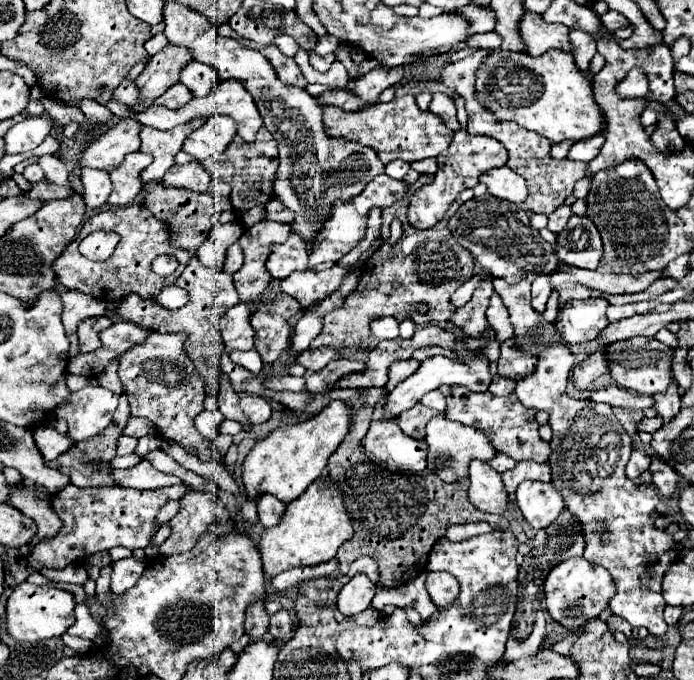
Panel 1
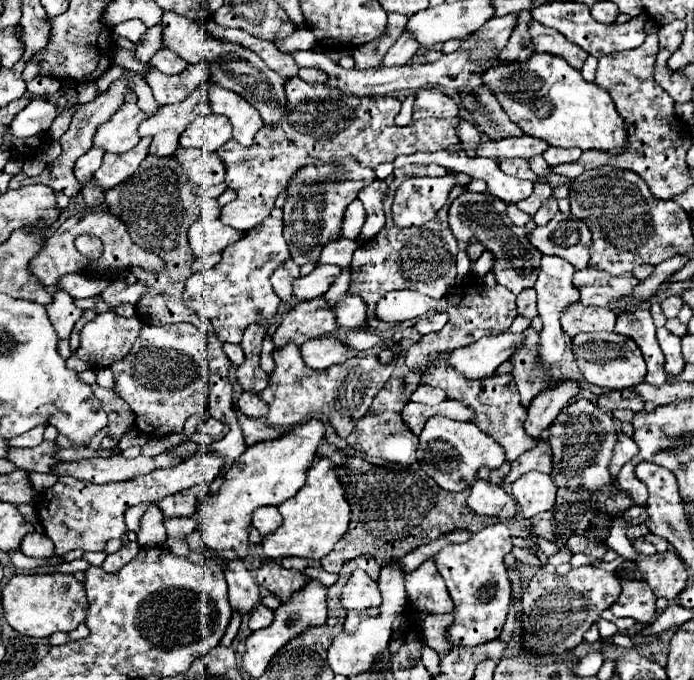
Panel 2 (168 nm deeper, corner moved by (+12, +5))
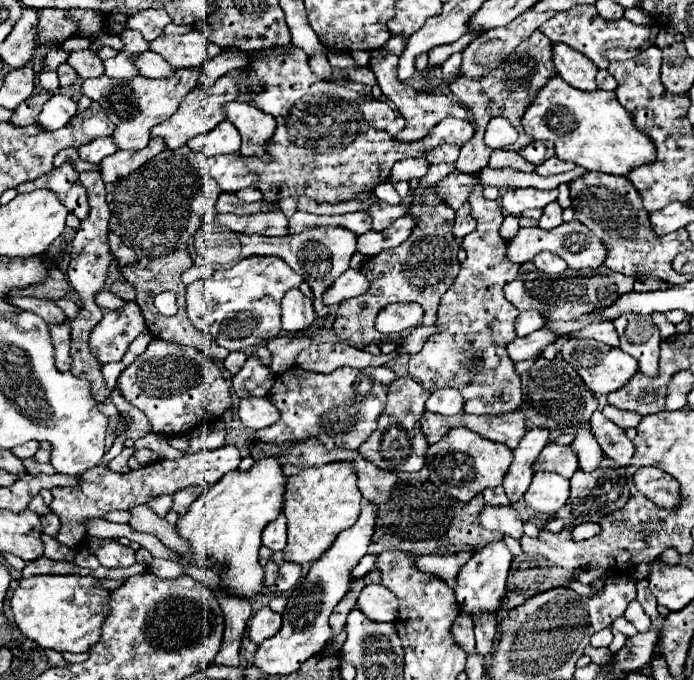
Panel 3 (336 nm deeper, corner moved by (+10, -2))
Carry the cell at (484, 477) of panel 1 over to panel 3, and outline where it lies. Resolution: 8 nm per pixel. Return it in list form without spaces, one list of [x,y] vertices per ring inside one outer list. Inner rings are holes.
[[[484,506],[478,520],[486,530],[496,530],[496,532],[502,532],[504,536],[512,536],[516,540],[520,540],[524,534],[522,532],[522,518],[510,506],[500,506],[500,508]]]

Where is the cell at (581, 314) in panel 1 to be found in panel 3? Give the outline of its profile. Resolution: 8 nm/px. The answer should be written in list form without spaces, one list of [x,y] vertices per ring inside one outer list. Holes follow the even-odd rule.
[[[596,322],[596,324],[590,324],[584,330],[570,334],[570,338],[572,336],[574,338],[594,338],[594,340],[604,342],[608,346],[618,346],[618,334],[616,334],[612,322]]]

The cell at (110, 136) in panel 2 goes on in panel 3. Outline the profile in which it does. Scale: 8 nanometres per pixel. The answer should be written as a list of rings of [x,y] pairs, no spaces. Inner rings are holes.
[[[182,68],[176,70],[174,76],[168,76],[166,80],[150,80],[142,76],[134,76],[130,80],[118,80],[108,76],[98,76],[92,80],[84,80],[82,92],[98,102],[108,118],[116,124],[116,130],[112,134],[114,142],[120,146],[120,150],[142,150],[150,142],[150,130],[168,120],[180,106],[182,98],[198,84],[200,68]]]

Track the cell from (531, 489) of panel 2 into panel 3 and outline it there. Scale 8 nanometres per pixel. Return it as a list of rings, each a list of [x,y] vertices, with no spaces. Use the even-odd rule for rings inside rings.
[[[536,472],[534,480],[524,494],[524,502],[538,514],[554,516],[570,496],[570,480],[556,472]]]

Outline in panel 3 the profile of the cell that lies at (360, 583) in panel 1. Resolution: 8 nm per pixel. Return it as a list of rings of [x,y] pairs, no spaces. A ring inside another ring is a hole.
[[[368,584],[356,606],[376,622],[394,622],[398,616],[398,598],[382,584]]]

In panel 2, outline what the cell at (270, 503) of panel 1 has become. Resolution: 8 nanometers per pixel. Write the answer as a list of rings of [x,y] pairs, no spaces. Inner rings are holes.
[[[260,507],[252,513],[252,525],[262,533],[262,535],[268,535],[272,533],[274,529],[278,529],[282,523],[282,517],[278,513],[276,507]]]

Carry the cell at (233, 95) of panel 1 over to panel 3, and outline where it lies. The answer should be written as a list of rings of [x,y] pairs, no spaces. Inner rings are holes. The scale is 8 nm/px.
[[[246,102],[226,104],[226,114],[242,136],[240,154],[268,160],[266,144],[274,136],[274,128],[276,128],[274,116],[268,116]]]

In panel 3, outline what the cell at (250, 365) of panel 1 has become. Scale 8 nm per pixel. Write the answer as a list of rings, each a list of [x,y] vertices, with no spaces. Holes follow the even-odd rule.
[[[230,352],[230,356],[224,360],[224,368],[230,374],[236,374],[242,368],[244,362],[246,362],[246,354],[244,352]]]

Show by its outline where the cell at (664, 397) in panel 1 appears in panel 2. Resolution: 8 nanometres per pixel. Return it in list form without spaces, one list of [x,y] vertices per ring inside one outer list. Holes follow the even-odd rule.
[[[640,307],[618,315],[614,331],[620,335],[632,337],[638,343],[648,365],[648,375],[644,381],[650,385],[664,385],[666,383],[664,353],[656,341],[656,327],[652,323],[652,315],[648,307]]]

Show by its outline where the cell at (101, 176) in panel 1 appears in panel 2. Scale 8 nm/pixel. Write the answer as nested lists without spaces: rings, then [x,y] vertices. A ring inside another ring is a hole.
[[[92,147],[90,151],[86,151],[86,153],[76,161],[76,165],[74,165],[74,175],[76,175],[76,179],[80,181],[80,187],[84,187],[84,185],[94,177],[94,173],[100,169],[100,165],[102,165],[102,155],[104,155],[102,149]]]

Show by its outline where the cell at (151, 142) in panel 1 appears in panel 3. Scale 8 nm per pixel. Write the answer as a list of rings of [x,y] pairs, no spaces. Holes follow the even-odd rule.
[[[222,76],[214,86],[210,88],[194,88],[182,102],[180,102],[180,108],[178,112],[168,118],[166,122],[158,124],[156,128],[152,128],[152,136],[160,136],[166,140],[168,148],[170,150],[176,150],[180,148],[182,144],[186,144],[190,138],[198,136],[198,134],[204,134],[208,130],[212,130],[214,126],[218,126],[224,118],[226,118],[226,112],[224,112],[224,104],[226,102],[232,102],[236,100],[240,94],[240,88],[236,84],[236,80],[232,76]]]

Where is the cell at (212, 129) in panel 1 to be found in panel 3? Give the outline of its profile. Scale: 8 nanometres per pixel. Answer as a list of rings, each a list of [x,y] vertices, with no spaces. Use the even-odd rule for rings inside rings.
[[[228,120],[220,122],[216,128],[212,128],[206,134],[200,134],[188,142],[188,146],[194,152],[202,152],[206,156],[216,154],[230,154],[240,150],[240,134]]]

